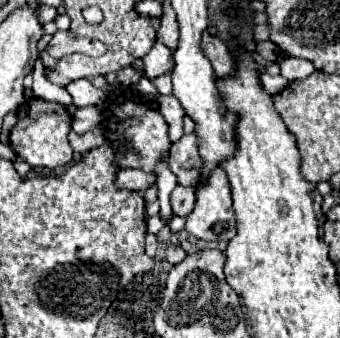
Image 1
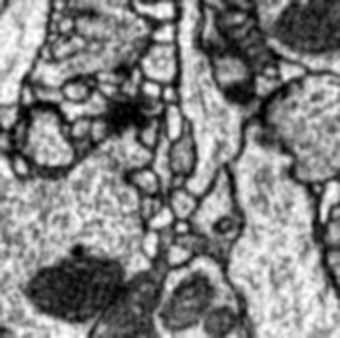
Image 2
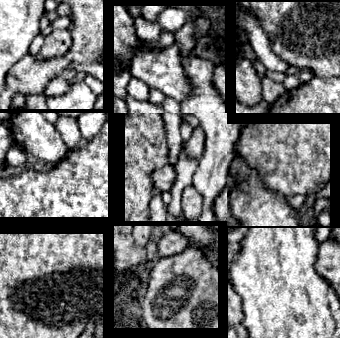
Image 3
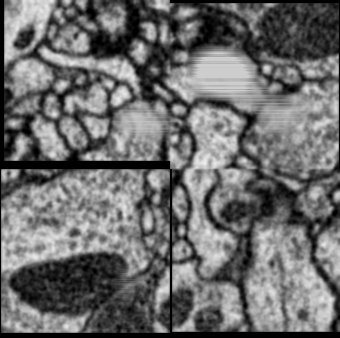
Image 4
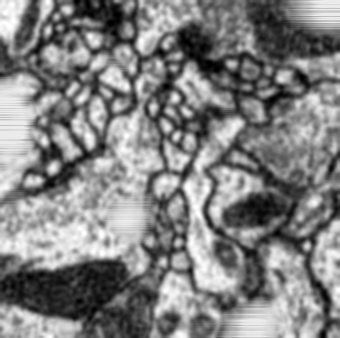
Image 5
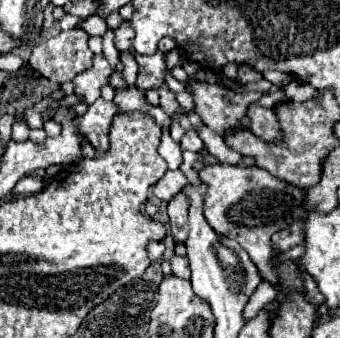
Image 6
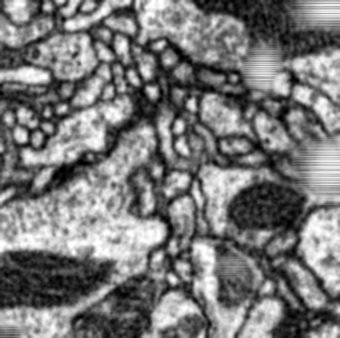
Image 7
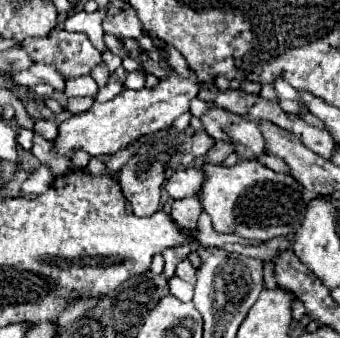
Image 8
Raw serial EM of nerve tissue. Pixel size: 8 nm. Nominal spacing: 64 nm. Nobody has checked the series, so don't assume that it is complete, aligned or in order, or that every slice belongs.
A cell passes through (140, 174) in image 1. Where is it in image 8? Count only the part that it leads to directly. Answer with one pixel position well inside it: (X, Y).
(188, 183)

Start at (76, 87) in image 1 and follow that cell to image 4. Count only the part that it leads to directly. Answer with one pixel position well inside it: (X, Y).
(63, 84)

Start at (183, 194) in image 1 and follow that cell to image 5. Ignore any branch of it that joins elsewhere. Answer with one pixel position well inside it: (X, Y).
(176, 208)

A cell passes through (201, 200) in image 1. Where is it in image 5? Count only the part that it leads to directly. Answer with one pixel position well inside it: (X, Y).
(246, 207)

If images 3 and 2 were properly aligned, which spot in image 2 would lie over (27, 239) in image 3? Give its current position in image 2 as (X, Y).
(38, 230)

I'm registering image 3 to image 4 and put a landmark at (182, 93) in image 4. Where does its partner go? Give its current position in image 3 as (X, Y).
(182, 97)

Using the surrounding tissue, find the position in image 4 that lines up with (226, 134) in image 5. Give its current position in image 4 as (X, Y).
(224, 136)

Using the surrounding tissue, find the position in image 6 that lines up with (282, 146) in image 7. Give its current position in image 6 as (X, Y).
(282, 146)

